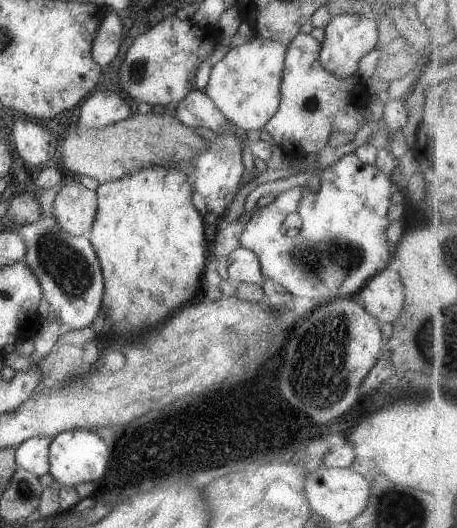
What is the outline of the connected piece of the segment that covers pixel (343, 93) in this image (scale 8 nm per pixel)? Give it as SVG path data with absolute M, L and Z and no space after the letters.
M298 34L288 45L284 60L282 81L280 84L280 103L277 113L263 127L263 134L270 135L273 143L288 149L290 155L296 159L314 157L328 145L332 132L356 133L365 123L365 109L368 107L368 89L357 75L354 77L339 77L329 73L321 61L319 53L322 43L310 34Z

